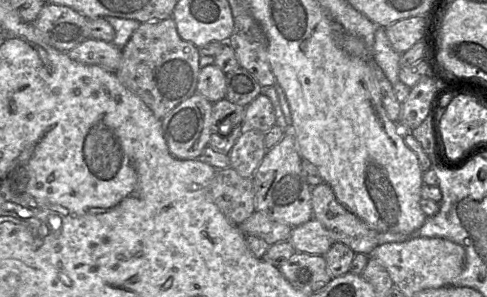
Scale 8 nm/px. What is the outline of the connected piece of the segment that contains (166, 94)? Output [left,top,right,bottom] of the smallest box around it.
[115,17,200,120]

